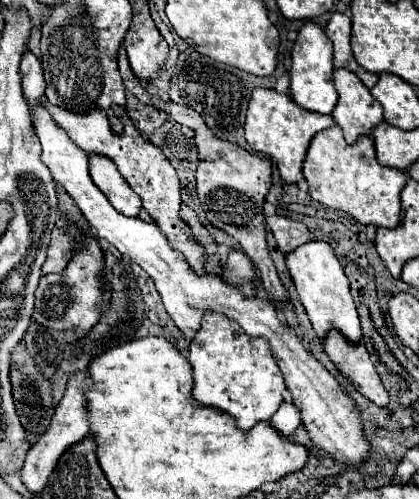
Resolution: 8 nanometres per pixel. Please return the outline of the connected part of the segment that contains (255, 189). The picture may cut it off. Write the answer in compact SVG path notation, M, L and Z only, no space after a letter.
M123 47L117 53L117 65L119 65L119 73L123 77L123 85L127 87L129 93L133 93L141 103L163 109L177 123L187 125L195 131L195 145L197 145L197 151L199 151L199 165L197 165L197 171L195 171L197 195L199 195L201 207L203 207L209 223L213 227L229 233L233 239L239 241L243 253L247 253L247 257L251 257L255 261L255 265L259 269L259 275L261 275L261 281L263 281L269 297L277 303L285 303L287 301L287 291L285 291L285 287L281 285L281 281L277 277L275 265L271 261L271 255L269 255L269 249L267 249L267 243L265 243L267 225L265 225L265 215L263 215L263 203L265 203L265 193L271 187L271 161L267 157L253 155L253 153L241 149L235 143L219 141L219 137L215 137L209 131L203 117L195 109L151 97L145 91L145 87L141 85L141 81L137 81L137 77L133 77Z

